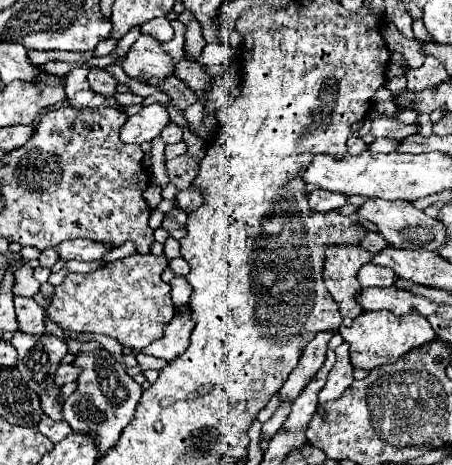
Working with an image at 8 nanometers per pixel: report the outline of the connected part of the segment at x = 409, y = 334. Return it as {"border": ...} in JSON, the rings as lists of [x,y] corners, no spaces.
{"border":[[[366,311],[362,317],[356,317],[350,327],[340,327],[338,333],[344,337],[346,343],[350,343],[350,361],[352,367],[362,369],[374,369],[386,363],[394,363],[398,357],[408,353],[410,349],[416,349],[436,337],[432,325],[426,321],[424,315],[410,311],[408,315],[394,315],[392,311]]]}

